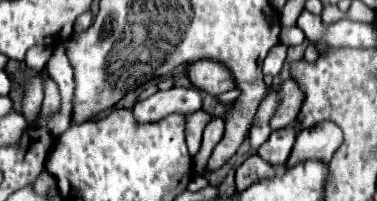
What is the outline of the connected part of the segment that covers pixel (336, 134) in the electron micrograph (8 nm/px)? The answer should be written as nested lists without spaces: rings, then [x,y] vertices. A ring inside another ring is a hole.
[[[322,121],[312,129],[302,129],[296,135],[296,145],[292,149],[288,165],[296,165],[296,161],[306,161],[308,157],[320,157],[322,161],[330,161],[342,141],[344,133],[338,125],[330,121]]]

